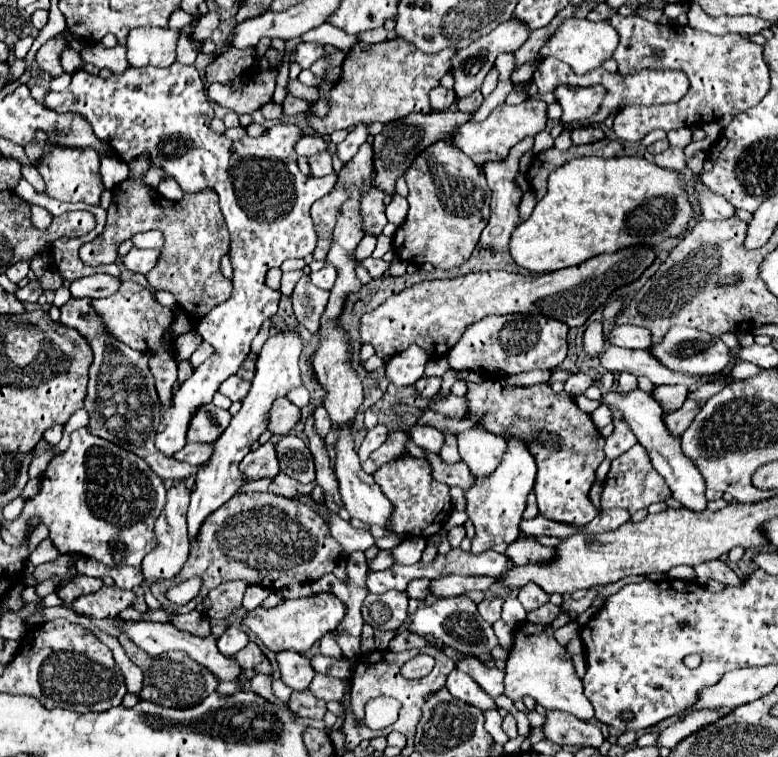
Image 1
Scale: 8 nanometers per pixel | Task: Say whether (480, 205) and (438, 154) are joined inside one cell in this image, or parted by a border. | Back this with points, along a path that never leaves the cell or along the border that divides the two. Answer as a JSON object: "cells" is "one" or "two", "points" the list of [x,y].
{"cells":"one","points":[[472,203],[453,164]]}

